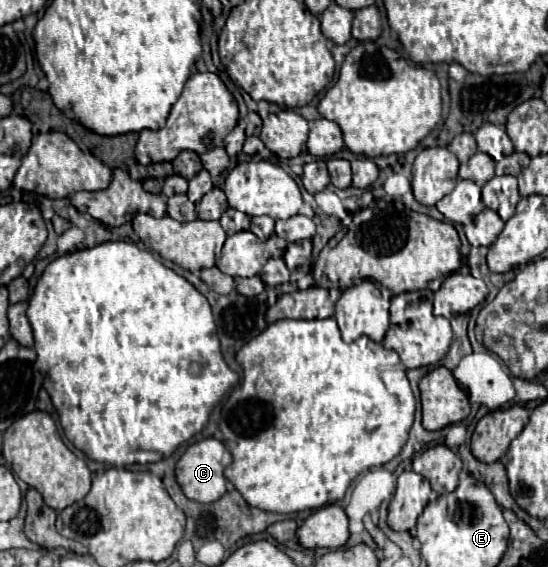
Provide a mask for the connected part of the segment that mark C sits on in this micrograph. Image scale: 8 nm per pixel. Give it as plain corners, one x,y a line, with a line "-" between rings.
204,438
186,448
182,458
176,462
176,480
182,488
182,492
196,502
214,502
226,492
226,478
224,468
230,466
230,452
224,448
224,444
216,438

